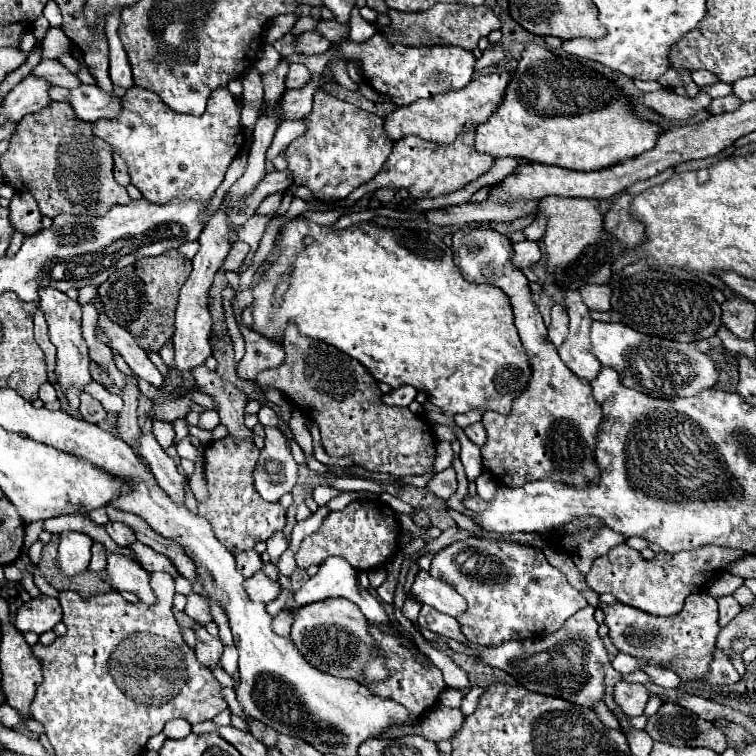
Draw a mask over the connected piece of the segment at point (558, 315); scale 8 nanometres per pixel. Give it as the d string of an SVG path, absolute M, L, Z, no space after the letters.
M556 304L552 308L552 324L548 326L548 338L558 348L560 342L568 335L568 314L562 304Z

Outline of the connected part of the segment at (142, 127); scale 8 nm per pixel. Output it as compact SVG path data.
M132 86L122 98L122 114L114 120L94 122L92 130L126 160L132 184L144 198L160 204L170 200L208 202L244 144L240 102L228 88L210 94L202 116L190 116L170 110L154 92Z

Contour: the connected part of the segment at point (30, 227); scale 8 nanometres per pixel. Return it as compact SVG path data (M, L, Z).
M20 192L14 194L10 200L10 222L14 230L22 232L24 236L34 236L42 230L42 214L34 202L34 196L22 196Z

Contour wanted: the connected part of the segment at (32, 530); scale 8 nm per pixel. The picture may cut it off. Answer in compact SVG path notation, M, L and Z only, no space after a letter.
M43 521L28 524L25 527L24 547L29 548L34 542L36 542L42 531Z

